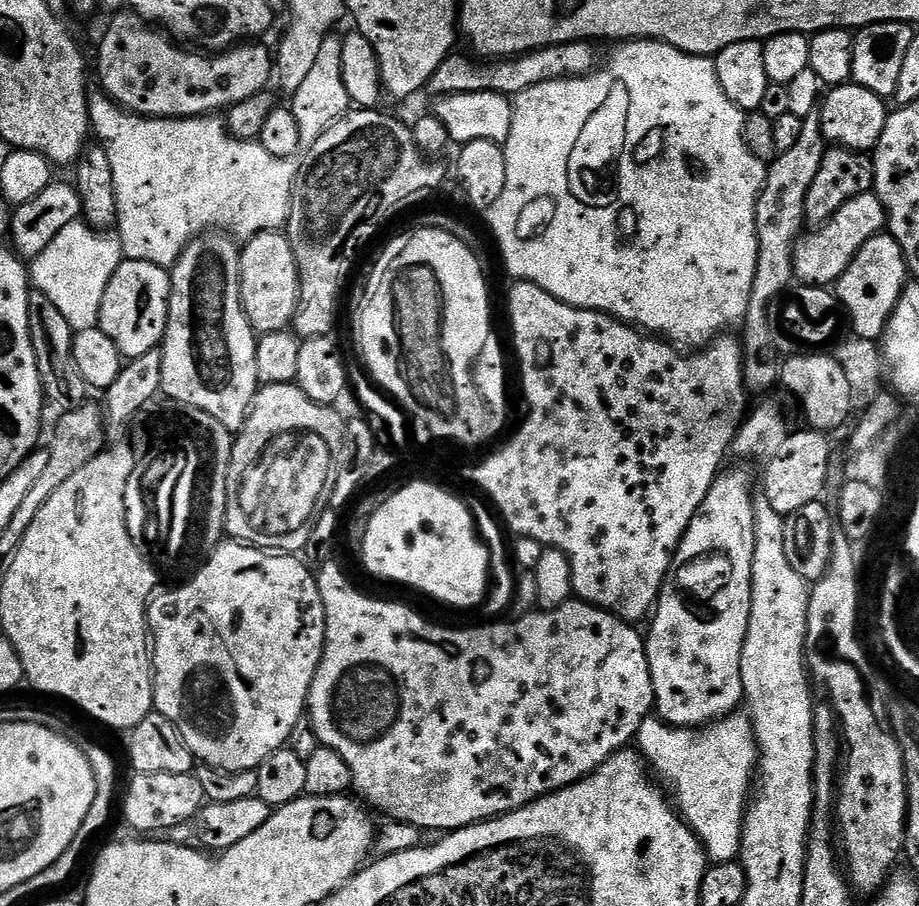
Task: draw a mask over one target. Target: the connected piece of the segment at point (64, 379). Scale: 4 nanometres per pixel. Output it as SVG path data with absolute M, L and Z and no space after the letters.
M32 290L28 294L28 317L34 354L38 362L40 377L44 383L44 394L49 405L60 408L61 413L81 408L89 399L90 389L74 362L74 333L70 322L62 318L58 306L46 298L46 294Z

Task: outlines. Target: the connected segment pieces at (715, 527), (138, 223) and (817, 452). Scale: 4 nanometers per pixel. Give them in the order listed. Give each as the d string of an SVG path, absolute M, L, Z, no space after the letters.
M721 471L712 483L700 513L692 519L672 557L672 570L651 617L652 629L646 632L650 678L656 695L654 712L674 728L700 730L711 726L733 715L744 700L742 646L746 642L752 609L756 505L747 478L740 472L728 471Z
M104 94L93 95L89 99L88 119L95 139L96 136L100 139L97 140L99 147L104 148L106 158L110 158L110 170L114 170L118 239L123 255L127 259L138 262L154 262L154 266L171 269L185 248L188 247L188 243L209 230L223 230L235 237L237 241L247 242L260 232L278 232L287 225L290 202L292 201L292 187L296 184L297 165L287 160L274 158L274 154L270 154L270 150L266 150L255 140L234 138L229 134L227 123L223 119L217 118L215 115L186 117L184 119L156 119L152 116L141 116L125 110L115 100L109 99Z
M803 430L793 431L786 442L771 457L768 470L764 474L764 492L762 499L770 502L777 514L785 518L793 516L802 506L810 506L810 502L823 497L824 487L829 487L832 465L832 444L822 432Z

